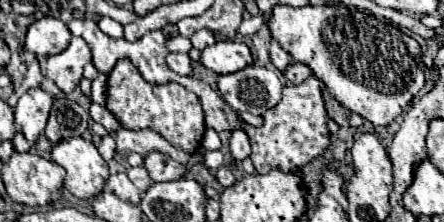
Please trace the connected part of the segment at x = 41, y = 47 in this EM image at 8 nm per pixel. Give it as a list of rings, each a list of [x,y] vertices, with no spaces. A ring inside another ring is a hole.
[[[46,16],[42,20],[36,20],[26,34],[26,50],[40,56],[54,56],[70,44],[70,30],[64,22]]]

